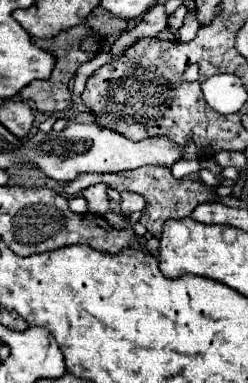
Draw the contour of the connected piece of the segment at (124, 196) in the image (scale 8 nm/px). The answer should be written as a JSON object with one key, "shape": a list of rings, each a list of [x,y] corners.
{"shape":[[[120,193],[120,209],[124,215],[130,215],[134,211],[142,211],[146,207],[146,199],[136,193]]]}

